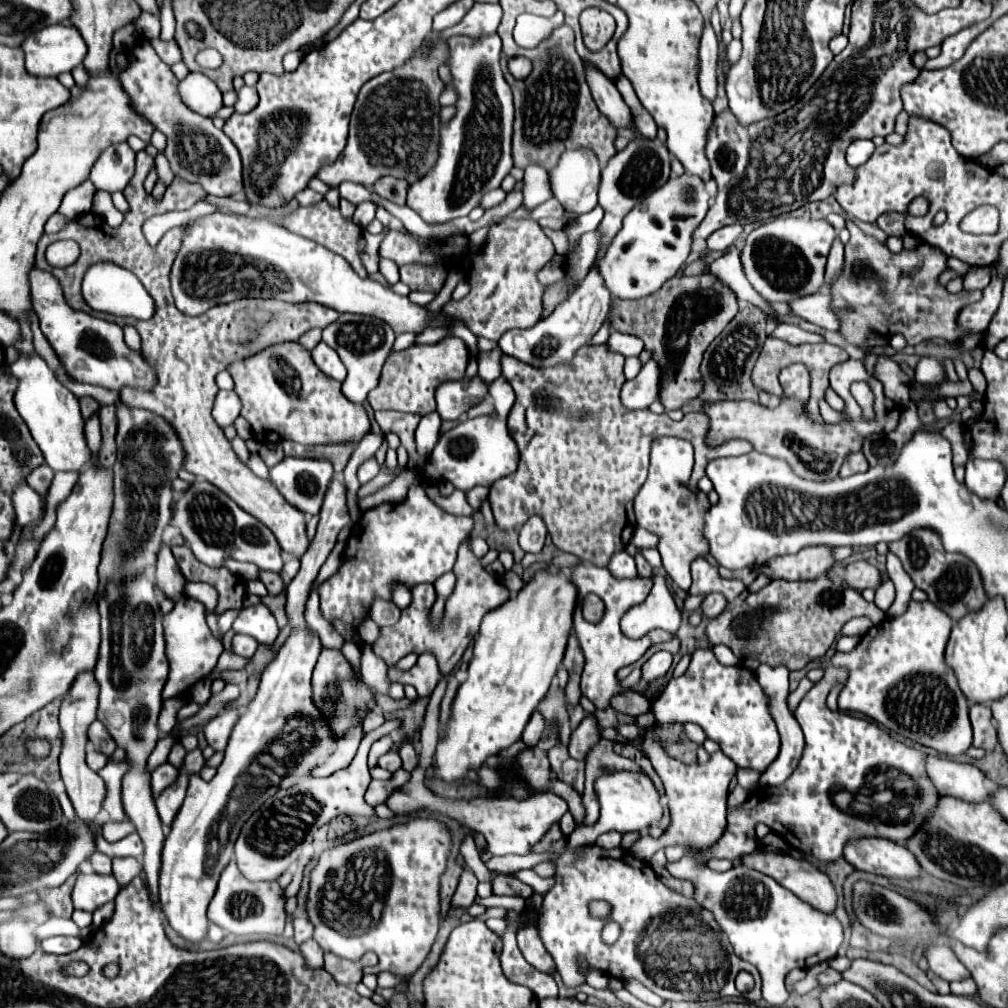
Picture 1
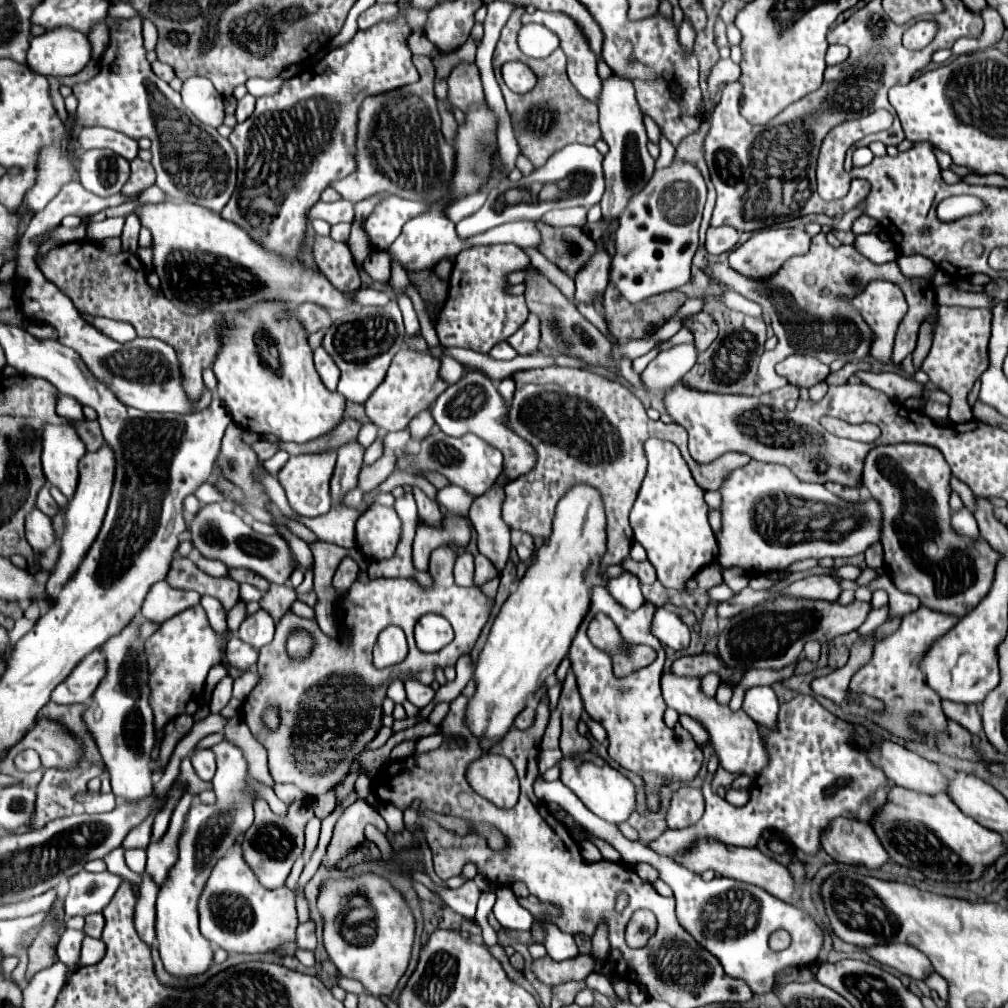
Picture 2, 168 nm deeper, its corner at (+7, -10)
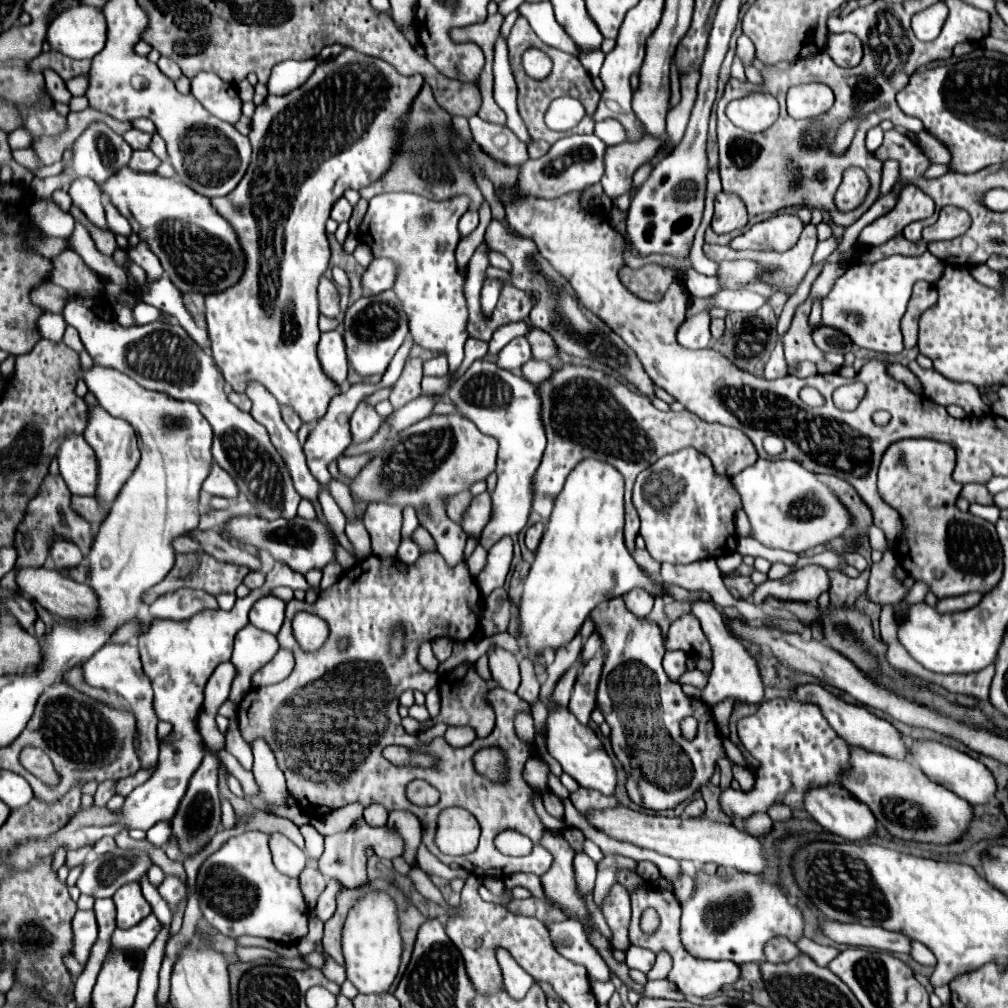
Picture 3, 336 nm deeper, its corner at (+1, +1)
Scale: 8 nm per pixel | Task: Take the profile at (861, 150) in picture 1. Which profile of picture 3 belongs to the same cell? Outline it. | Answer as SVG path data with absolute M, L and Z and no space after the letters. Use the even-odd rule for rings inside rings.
M876 126L876 128L872 128L868 134L866 134L866 148L868 148L868 152L874 152L880 144L882 144L882 130L880 130L880 126Z

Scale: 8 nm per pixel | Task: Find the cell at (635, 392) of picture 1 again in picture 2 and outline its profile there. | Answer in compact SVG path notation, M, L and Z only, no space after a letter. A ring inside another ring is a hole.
M692 343L674 345L668 351L662 351L642 373L642 381L648 391L658 389L666 391L676 385L696 363L696 347Z

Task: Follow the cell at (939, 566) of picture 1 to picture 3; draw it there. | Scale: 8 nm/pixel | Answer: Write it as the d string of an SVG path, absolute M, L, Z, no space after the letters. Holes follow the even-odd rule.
M900 440L888 446L882 456L882 464L878 470L878 492L884 502L888 502L902 518L904 532L896 542L896 558L900 566L906 570L914 582L924 582L938 598L962 596L968 592L990 592L998 582L998 560L988 562L988 546L998 546L994 532L988 532L988 522L982 518L974 518L970 512L960 512L956 508L956 498L960 494L962 484L952 480L956 454L950 444L942 444L936 440Z

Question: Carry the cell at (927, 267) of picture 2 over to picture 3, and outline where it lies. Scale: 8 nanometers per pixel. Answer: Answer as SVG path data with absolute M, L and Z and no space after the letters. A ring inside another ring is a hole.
M924 252L922 256L890 256L872 266L854 264L850 266L832 286L830 294L822 300L822 320L848 334L854 344L884 354L900 354L904 350L900 320L906 312L912 286L916 280L936 284L942 278L944 264Z

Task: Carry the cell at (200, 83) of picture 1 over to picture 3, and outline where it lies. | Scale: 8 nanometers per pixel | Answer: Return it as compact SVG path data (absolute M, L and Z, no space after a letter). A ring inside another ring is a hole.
M198 72L192 78L192 94L208 112L228 124L234 124L242 114L238 90L212 72Z

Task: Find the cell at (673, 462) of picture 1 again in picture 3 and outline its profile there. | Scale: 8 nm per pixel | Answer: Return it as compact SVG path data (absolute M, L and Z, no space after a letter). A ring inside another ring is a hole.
M694 448L666 454L640 472L634 484L634 506L642 522L639 534L658 562L690 564L736 550L734 512L740 508L740 496L730 486L730 478L716 476L712 462Z

